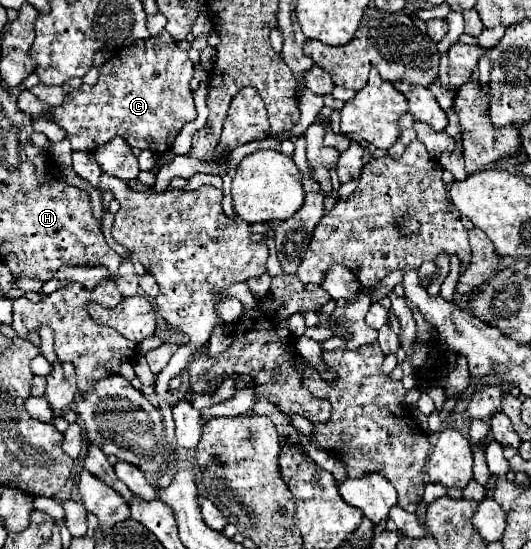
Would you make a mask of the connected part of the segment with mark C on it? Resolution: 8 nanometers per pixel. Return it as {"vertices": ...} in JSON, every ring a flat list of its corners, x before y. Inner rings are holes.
{"vertices":[[162,30,150,40,138,42,108,58,98,68,98,82,94,86,82,84,80,90,74,90,72,98,64,100,64,104,48,106,32,92,22,90,18,94,18,106,32,118,44,118,44,114,50,114,50,120,66,132,72,150,92,152,120,136,130,148,148,148,160,156,172,148,182,126,196,118,190,90,192,70,194,64,188,54,176,46,166,30]]}

